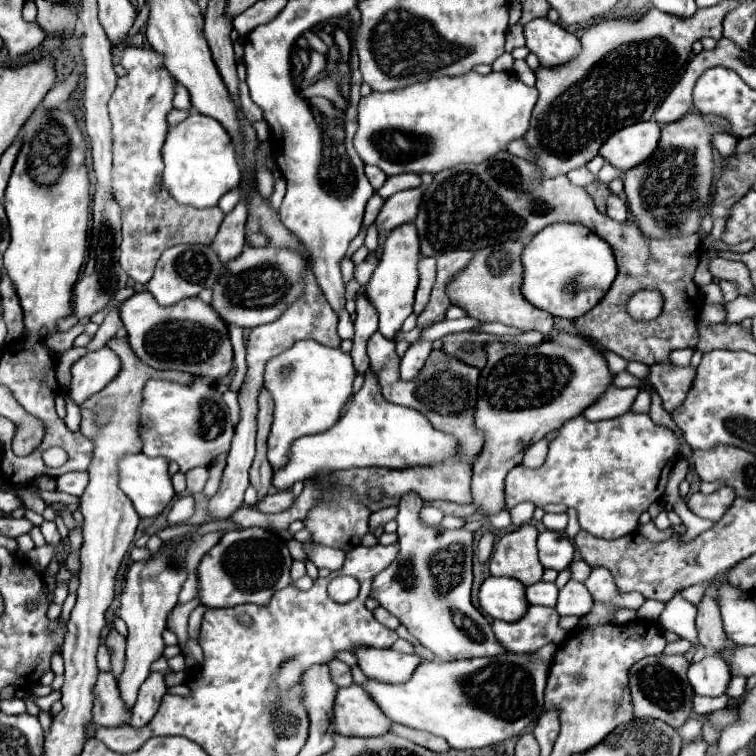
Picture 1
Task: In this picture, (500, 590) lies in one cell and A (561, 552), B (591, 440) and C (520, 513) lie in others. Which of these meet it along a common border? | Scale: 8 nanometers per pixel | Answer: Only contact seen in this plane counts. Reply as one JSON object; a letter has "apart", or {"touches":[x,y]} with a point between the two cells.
{"A":"apart","B":"apart","C":"apart"}

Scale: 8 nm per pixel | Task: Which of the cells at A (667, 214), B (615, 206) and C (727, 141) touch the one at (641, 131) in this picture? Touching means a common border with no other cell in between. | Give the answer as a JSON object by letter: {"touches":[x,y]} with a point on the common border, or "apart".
{"A":{"touches":[652,152]},"B":"apart","C":"apart"}

